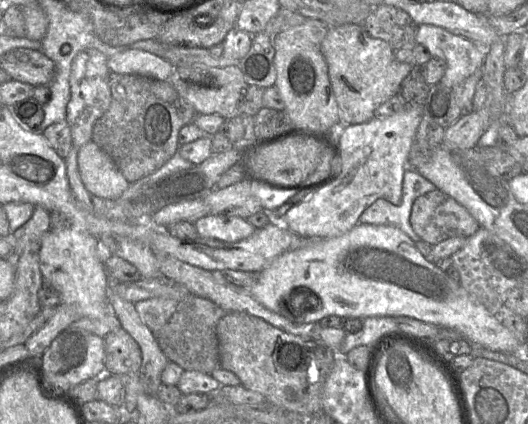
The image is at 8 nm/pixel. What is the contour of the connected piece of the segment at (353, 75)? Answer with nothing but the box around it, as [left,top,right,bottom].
[321,25,411,124]

